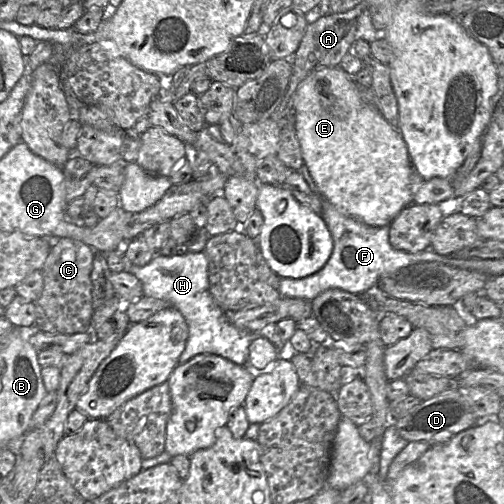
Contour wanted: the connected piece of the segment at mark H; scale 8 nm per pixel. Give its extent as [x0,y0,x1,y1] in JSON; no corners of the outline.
[123,251,255,369]

